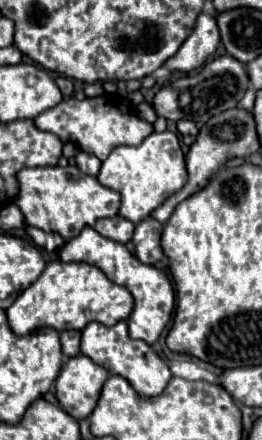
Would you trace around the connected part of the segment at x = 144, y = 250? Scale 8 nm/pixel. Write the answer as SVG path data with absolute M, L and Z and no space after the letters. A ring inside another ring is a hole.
M148 217L136 225L132 245L136 249L136 257L142 263L154 265L164 259L164 251L160 247L160 235L162 235L162 223L158 223L152 217Z

